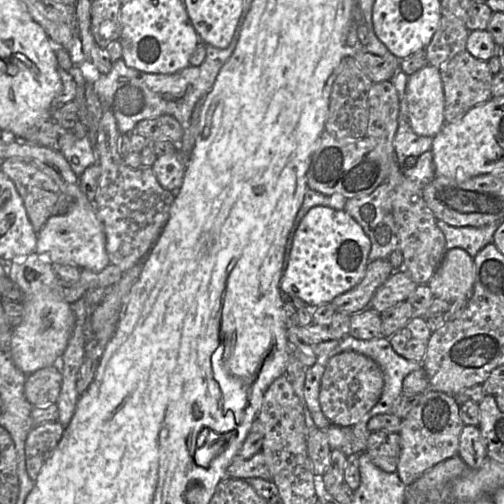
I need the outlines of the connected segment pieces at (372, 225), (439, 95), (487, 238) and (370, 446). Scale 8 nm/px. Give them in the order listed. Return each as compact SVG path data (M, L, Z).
M387 181L380 184L369 195L349 199L345 198L340 194L324 195L308 188L305 193L303 203L295 217L293 226L291 227L287 238L285 246L285 255L282 265L282 274L286 271L288 267L290 251L292 248L292 241L297 227L299 226L299 223L307 214L307 212L315 206L326 206L336 210L344 209L352 218L354 218L359 223L359 225L363 228L364 232L371 241L372 245L368 256L369 262L378 259L388 259L389 255L399 247L398 230L393 217L392 192L393 187Z
M427 65L409 75L406 99L412 130L420 136L437 135L446 123L440 70Z
M437 220L436 225L445 236L446 251L461 248L474 258L481 249L493 242L494 233L501 223L498 221L482 227L454 227Z
M371 432L366 445L365 453L372 462L385 472L397 471L401 452L400 436L396 432Z

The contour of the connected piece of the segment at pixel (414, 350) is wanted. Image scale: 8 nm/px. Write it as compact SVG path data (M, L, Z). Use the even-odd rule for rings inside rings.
M415 315L403 328L392 335L389 341L398 355L422 363L431 334L427 319Z

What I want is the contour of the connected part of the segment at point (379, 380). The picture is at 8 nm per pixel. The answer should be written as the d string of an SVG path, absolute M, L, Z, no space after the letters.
M353 351L332 357L321 380L320 405L331 425L353 427L380 400L384 387L383 373L371 358Z

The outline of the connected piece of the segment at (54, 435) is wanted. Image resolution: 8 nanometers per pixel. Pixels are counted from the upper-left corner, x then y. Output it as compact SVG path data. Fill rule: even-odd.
M58 421L46 422L29 432L25 443L26 470L35 482L44 462L58 445L64 426Z

